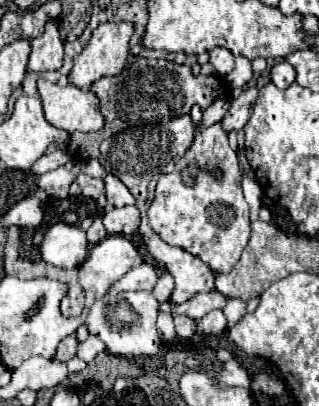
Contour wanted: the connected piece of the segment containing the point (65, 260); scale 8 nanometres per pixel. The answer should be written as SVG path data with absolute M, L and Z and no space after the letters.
M56 223L46 231L40 251L46 263L64 269L78 267L84 263L88 253L86 231L82 231L78 225Z

